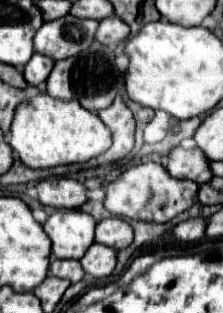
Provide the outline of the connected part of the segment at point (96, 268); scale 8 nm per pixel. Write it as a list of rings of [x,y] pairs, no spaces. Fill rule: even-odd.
[[[92,244],[88,248],[88,252],[82,256],[80,264],[86,270],[86,274],[90,274],[94,278],[110,276],[116,266],[116,250],[104,246],[104,244]]]

